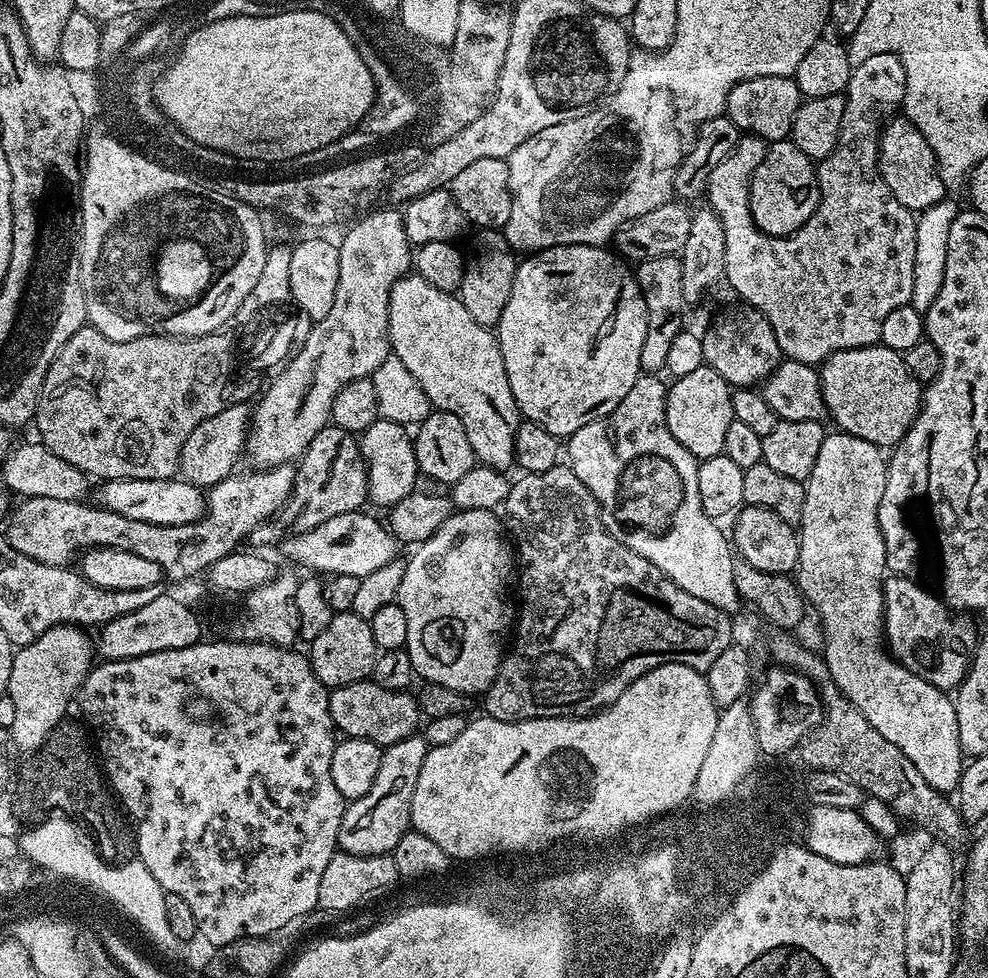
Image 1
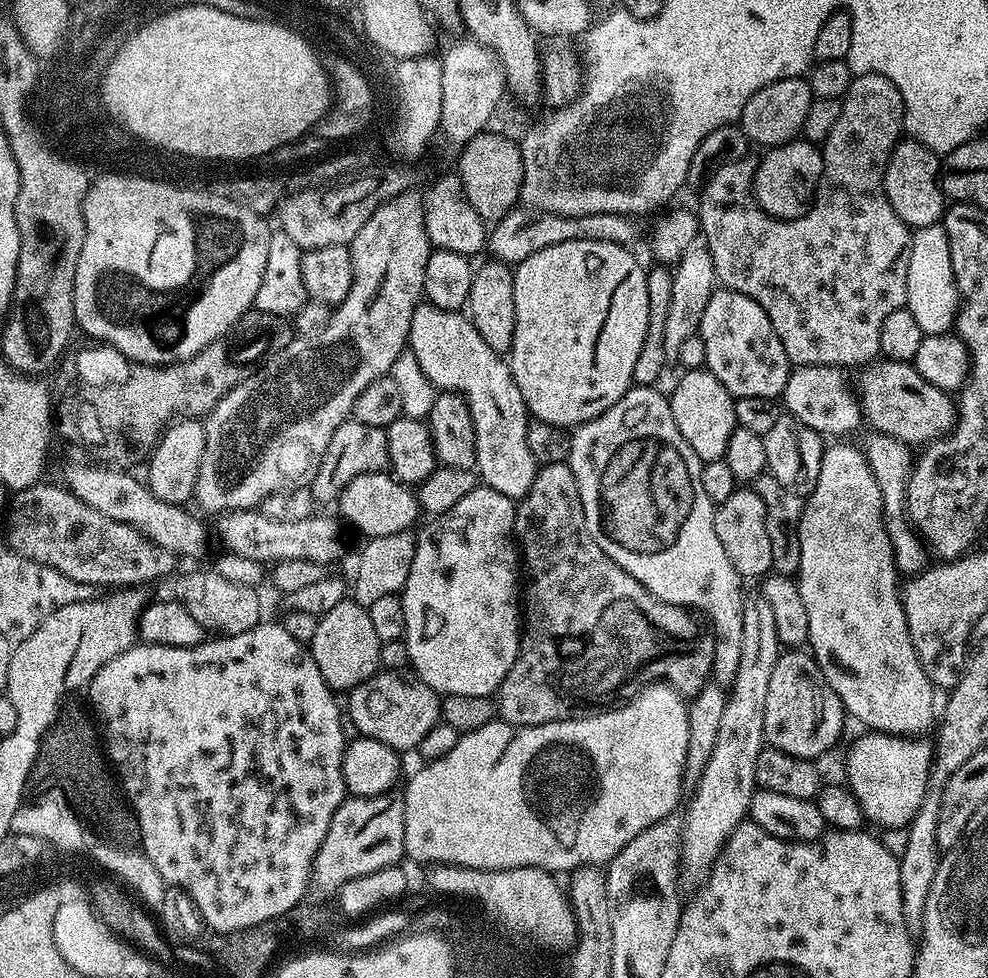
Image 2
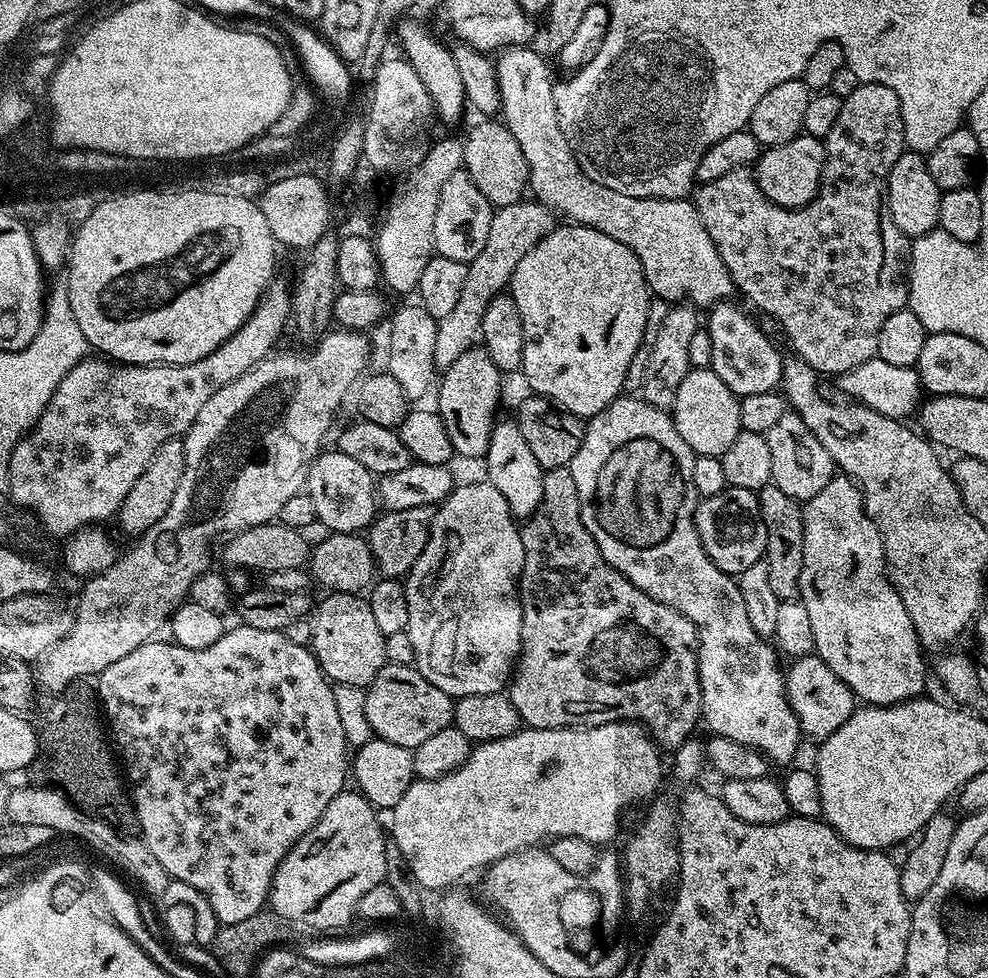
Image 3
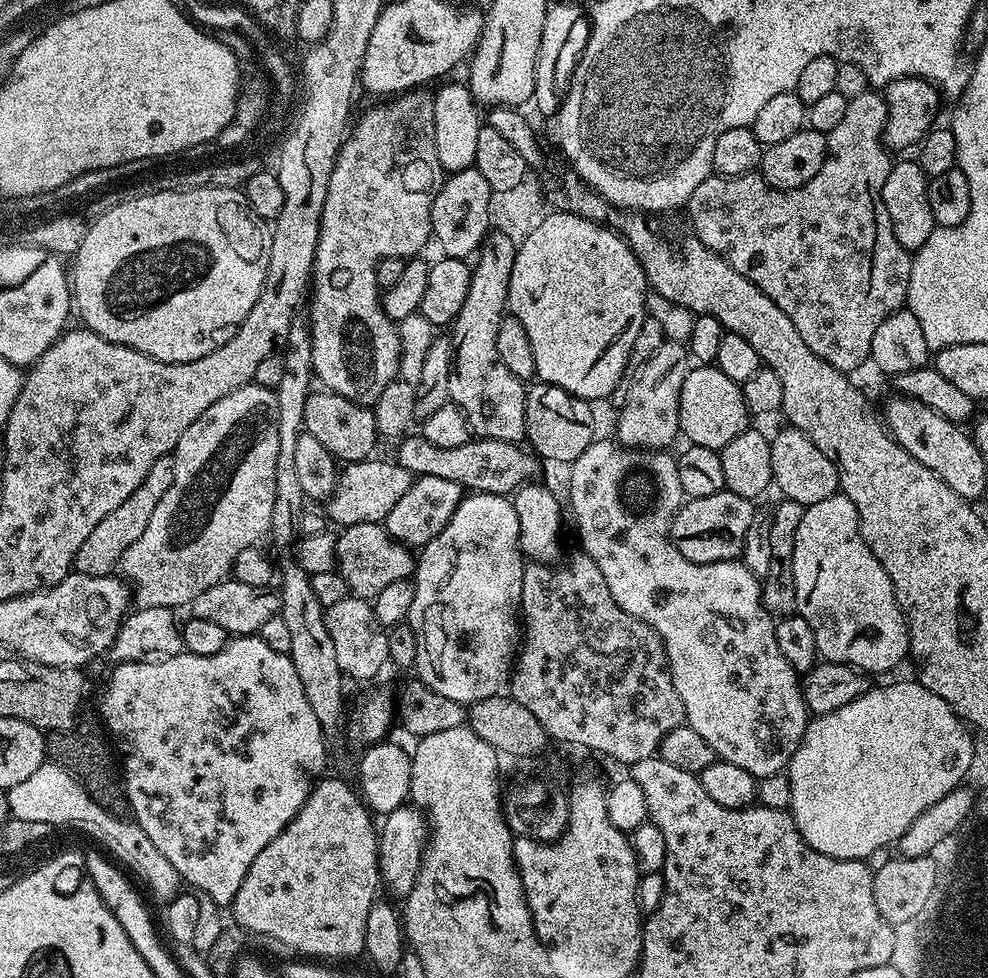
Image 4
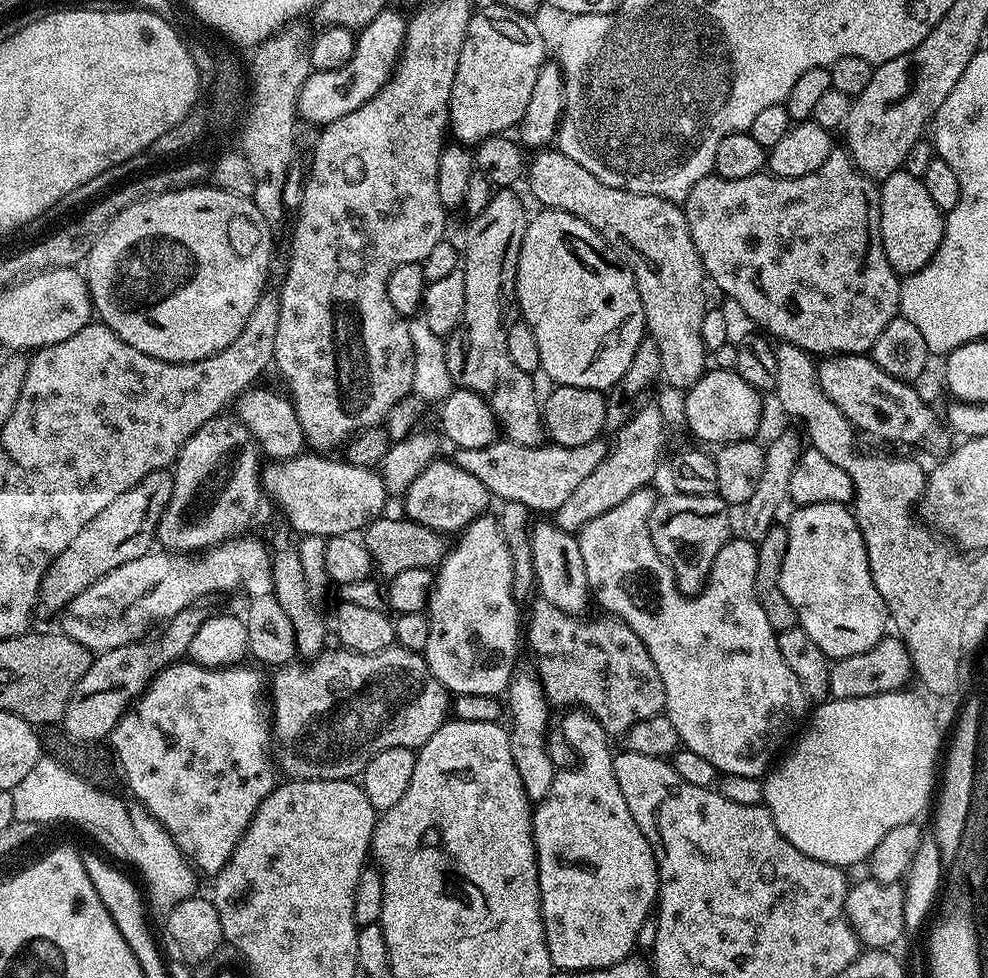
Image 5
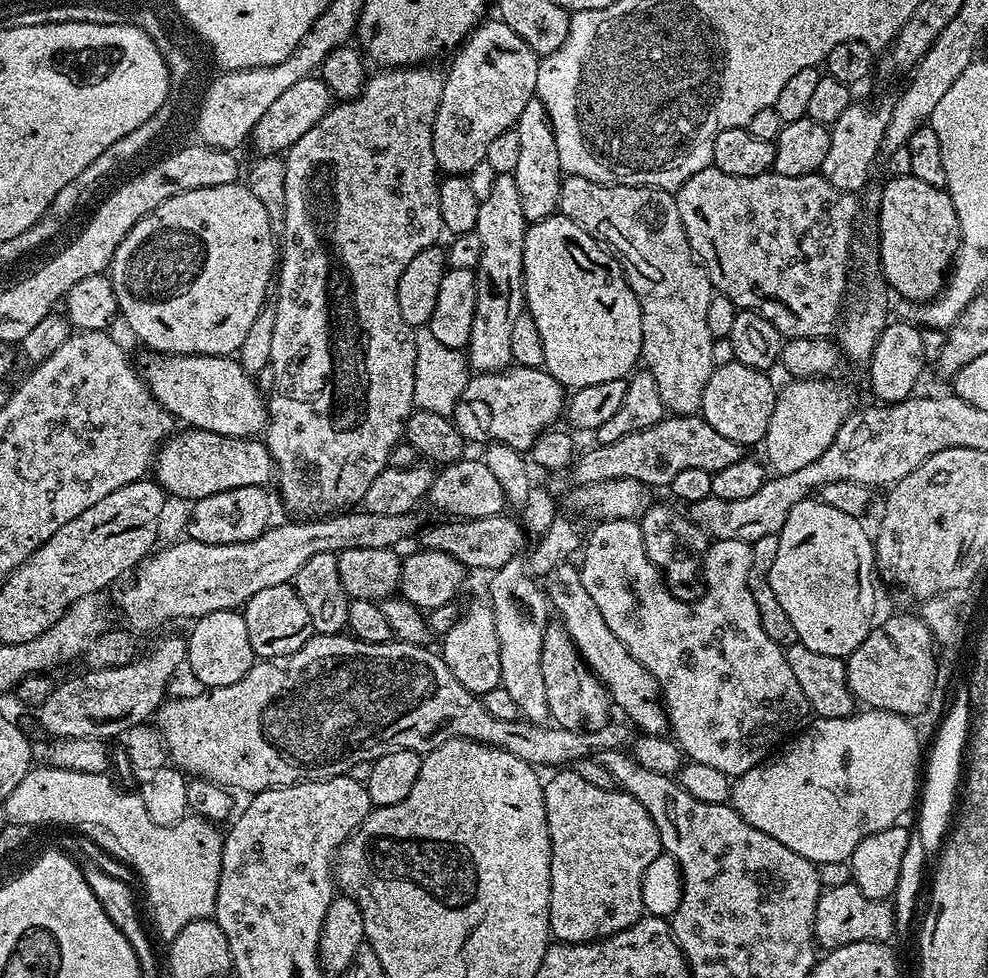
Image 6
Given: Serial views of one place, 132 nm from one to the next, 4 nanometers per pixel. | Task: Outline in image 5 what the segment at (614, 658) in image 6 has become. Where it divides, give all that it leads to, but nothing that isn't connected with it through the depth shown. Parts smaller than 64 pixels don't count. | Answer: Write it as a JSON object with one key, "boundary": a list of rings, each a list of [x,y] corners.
{"boundary":[[[544,518],[541,524],[533,523],[530,528],[530,548],[532,550],[532,565],[536,575],[535,587],[539,595],[550,601],[558,610],[579,615],[588,604],[590,593],[586,566],[582,562],[580,541],[573,533],[559,528],[551,519]]]}

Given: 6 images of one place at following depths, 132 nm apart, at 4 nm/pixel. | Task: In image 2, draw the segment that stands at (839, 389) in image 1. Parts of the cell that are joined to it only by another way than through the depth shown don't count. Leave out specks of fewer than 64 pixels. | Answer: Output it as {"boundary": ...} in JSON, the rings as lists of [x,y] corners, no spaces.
{"boundary":[[[877,359],[859,369],[858,399],[867,427],[873,432],[892,436],[909,446],[927,445],[952,431],[958,415],[957,405],[949,393],[930,386],[922,374],[907,360]]]}

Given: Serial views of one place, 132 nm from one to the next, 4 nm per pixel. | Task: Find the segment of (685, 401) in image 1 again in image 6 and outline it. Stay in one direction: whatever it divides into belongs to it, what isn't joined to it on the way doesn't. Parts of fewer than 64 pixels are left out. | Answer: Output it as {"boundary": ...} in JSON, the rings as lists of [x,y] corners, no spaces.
{"boundary":[[[733,363],[722,366],[721,368],[713,367],[710,374],[710,382],[706,382],[706,390],[702,394],[699,415],[704,417],[718,434],[723,434],[730,438],[730,442],[741,446],[747,444],[759,445],[766,434],[766,426],[770,426],[770,414],[774,414],[776,405],[777,385],[772,385],[771,375],[768,372],[759,372],[745,364]]]}

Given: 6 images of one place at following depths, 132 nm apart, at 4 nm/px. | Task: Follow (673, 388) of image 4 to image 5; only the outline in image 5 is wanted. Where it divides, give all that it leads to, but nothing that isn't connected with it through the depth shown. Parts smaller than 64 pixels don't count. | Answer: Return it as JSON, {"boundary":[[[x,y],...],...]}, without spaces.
{"boundary":[[[645,403],[637,407],[636,413],[614,433],[613,443],[608,450],[608,457],[598,462],[598,470],[578,482],[574,494],[558,506],[554,513],[554,523],[567,532],[579,533],[581,526],[590,522],[606,510],[614,510],[618,502],[624,502],[630,494],[639,488],[647,488],[656,476],[656,463],[660,460],[660,447],[664,444],[664,416],[654,405]]]}

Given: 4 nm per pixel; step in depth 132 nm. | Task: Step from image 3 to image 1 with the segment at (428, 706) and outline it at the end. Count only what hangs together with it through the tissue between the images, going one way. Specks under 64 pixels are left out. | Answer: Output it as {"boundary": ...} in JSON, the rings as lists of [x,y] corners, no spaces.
{"boundary":[[[371,678],[331,689],[328,693],[328,705],[332,727],[341,737],[357,736],[381,746],[402,742],[417,735],[422,724],[420,705],[411,691],[386,690]]]}

